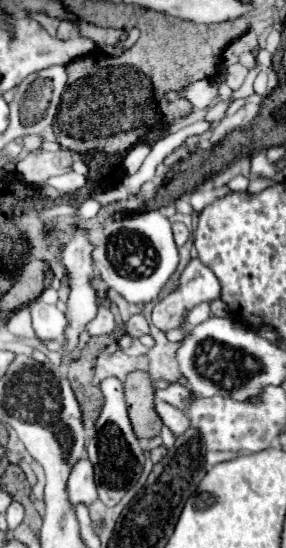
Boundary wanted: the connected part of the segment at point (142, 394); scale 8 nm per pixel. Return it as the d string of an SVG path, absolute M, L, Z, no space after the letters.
M130 372L124 382L128 416L138 438L154 438L160 434L162 420L154 408L154 386L148 372Z

